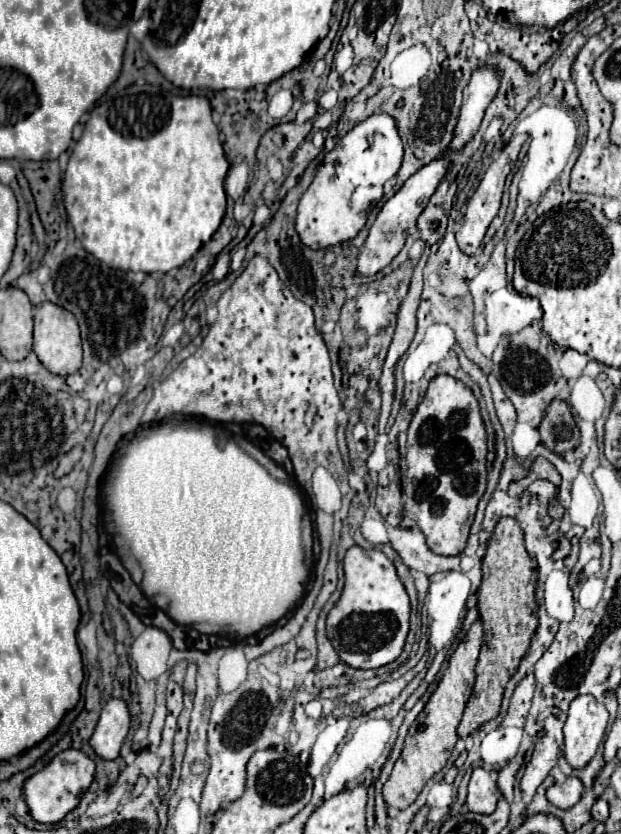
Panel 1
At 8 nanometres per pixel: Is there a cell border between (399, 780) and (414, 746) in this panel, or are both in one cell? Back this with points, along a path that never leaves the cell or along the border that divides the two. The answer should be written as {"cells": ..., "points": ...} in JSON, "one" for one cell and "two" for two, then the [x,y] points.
{"cells":"one","points":[[407,773]]}

